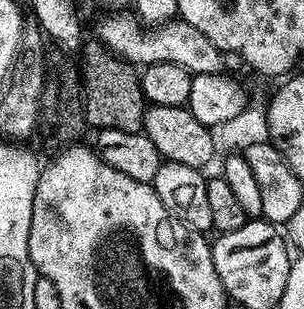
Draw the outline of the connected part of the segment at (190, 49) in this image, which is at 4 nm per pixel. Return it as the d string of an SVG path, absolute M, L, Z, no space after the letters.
M175 18L168 24L163 24L150 34L142 33L143 27L135 20L106 20L99 26L96 32L97 39L101 40L106 47L129 60L135 66L145 66L156 62L172 62L176 66L184 66L194 76L200 74L216 74L222 72L222 59L224 53L217 48L196 26L192 26L187 20Z

